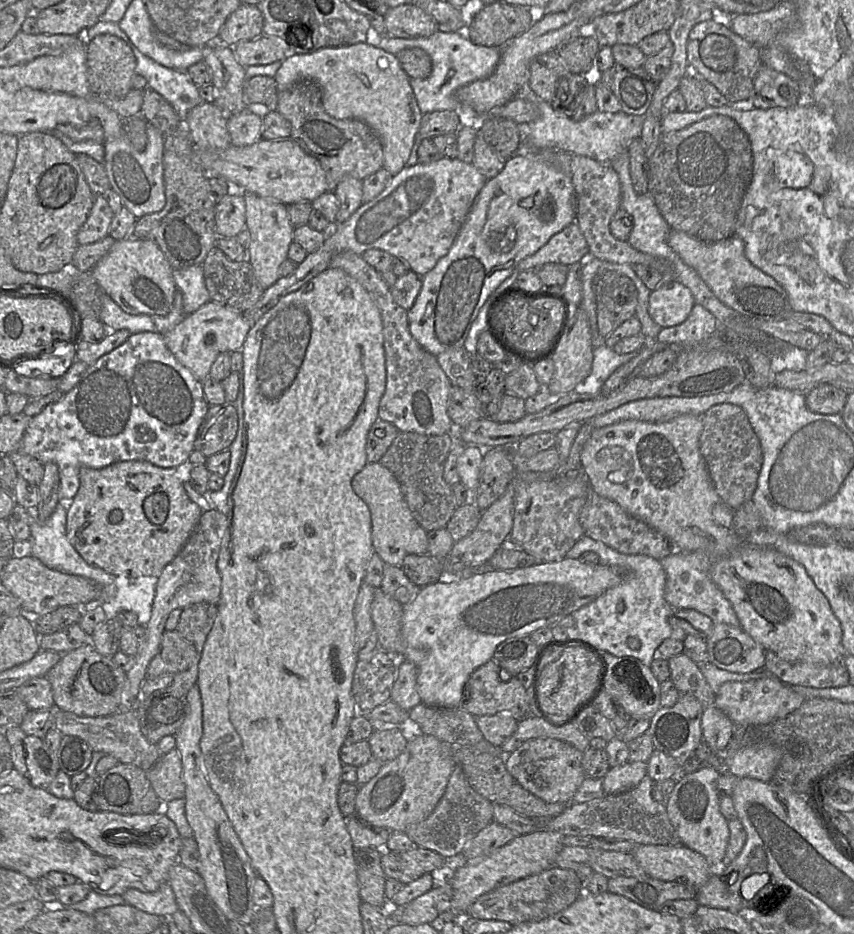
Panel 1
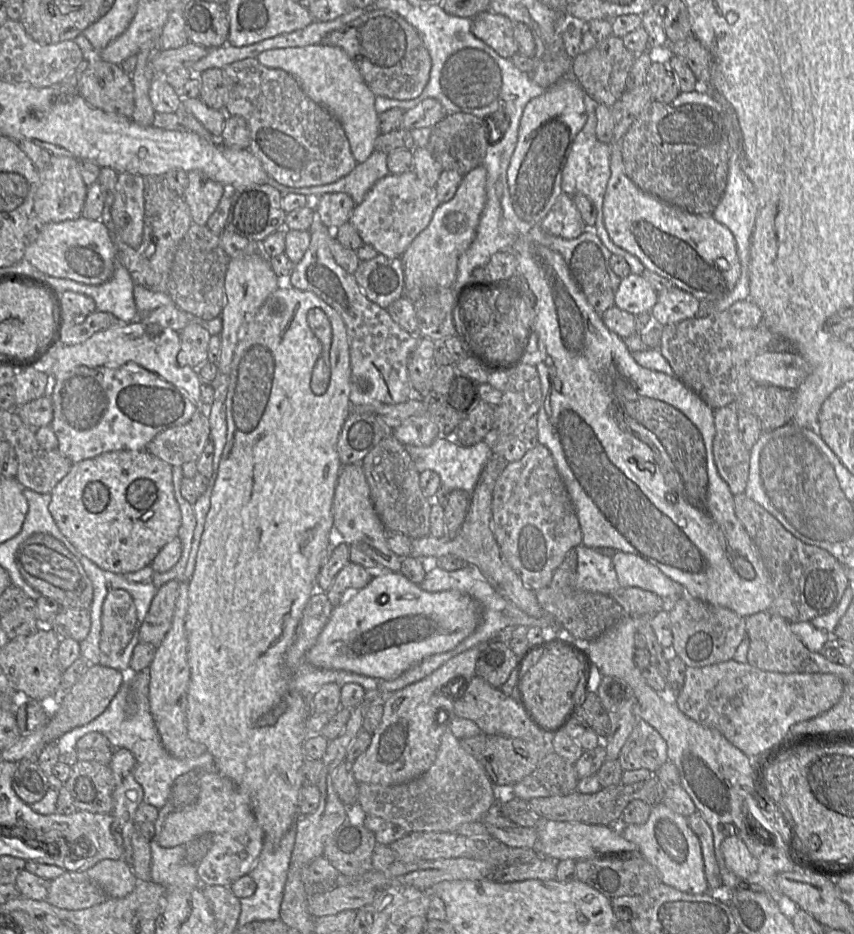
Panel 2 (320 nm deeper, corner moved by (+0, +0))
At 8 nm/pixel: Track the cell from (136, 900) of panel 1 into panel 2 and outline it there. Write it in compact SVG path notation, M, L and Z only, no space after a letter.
M105 859L86 870L91 877L112 898L122 898L131 893L139 880L131 864L124 860Z

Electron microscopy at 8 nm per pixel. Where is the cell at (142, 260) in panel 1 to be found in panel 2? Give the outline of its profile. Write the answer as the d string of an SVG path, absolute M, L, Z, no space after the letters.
M79 217L44 224L35 239L27 245L24 260L52 277L100 285L114 274L116 252L109 231L101 221Z

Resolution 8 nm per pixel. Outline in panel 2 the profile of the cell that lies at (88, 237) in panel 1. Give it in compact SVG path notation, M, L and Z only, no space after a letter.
M52 155L49 165L39 170L39 186L34 197L33 212L43 224L81 217L87 186L81 178L77 163L77 160L68 156Z

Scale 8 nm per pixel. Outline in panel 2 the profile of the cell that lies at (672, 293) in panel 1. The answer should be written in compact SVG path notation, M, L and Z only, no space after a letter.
M631 272L628 276L621 278L615 290L614 302L619 309L635 316L650 313L657 302L657 295L657 291L646 279Z

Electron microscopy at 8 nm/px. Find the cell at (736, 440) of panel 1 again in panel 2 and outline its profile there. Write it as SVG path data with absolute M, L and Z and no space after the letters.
M728 404L715 409L714 424L712 446L718 473L734 496L742 494L748 482L751 453L740 437L735 406Z

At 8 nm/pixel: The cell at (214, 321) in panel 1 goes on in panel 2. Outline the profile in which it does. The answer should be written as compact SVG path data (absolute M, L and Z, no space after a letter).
M132 321L131 323L119 323L115 326L112 326L108 329L105 330L101 330L98 331L96 333L94 333L89 339L87 339L86 341L84 341L83 343L80 344L76 344L76 345L72 345L72 346L66 346L62 343L60 343L60 341L56 341L55 343L53 343L45 352L44 354L40 357L40 359L37 361L36 365L34 368L38 368L40 370L44 370L46 372L48 372L51 375L51 378L53 380L53 378L55 377L56 374L59 373L66 373L78 366L87 366L87 367L99 367L99 366L138 366L144 370L150 371L152 373L155 373L157 376L161 377L162 379L164 379L165 381L171 383L172 385L174 385L175 387L177 387L178 389L182 390L185 392L185 395L194 403L196 404L200 404L200 379L198 377L198 373L196 371L195 368L191 368L190 366L180 366L178 364L177 361L177 355L180 351L180 338L178 335L177 331L174 331L172 329L169 328L159 328L159 326L155 323L142 323L141 321Z

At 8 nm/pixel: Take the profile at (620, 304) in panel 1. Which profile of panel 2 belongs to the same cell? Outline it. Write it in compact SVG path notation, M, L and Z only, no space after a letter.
M586 232L585 235L578 237L581 241L573 251L572 255L563 257L568 264L570 273L580 290L585 295L589 305L601 316L608 308L615 305L614 294L610 276L607 272L608 267L613 271L609 265L612 252L604 245L597 234Z

